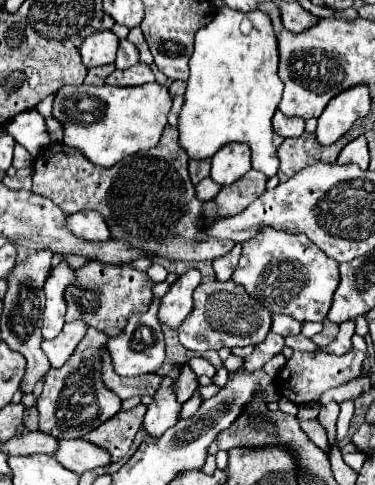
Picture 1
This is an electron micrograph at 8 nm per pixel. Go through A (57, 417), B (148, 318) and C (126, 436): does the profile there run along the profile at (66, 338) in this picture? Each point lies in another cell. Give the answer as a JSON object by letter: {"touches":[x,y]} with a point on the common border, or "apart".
{"A":{"touches":[72,353]},"B":"apart","C":"apart"}

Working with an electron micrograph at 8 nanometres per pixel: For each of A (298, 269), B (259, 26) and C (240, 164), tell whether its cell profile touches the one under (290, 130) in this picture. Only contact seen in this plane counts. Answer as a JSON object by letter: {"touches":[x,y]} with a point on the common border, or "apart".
{"A":"apart","B":{"touches":[271,121]},"C":"apart"}

